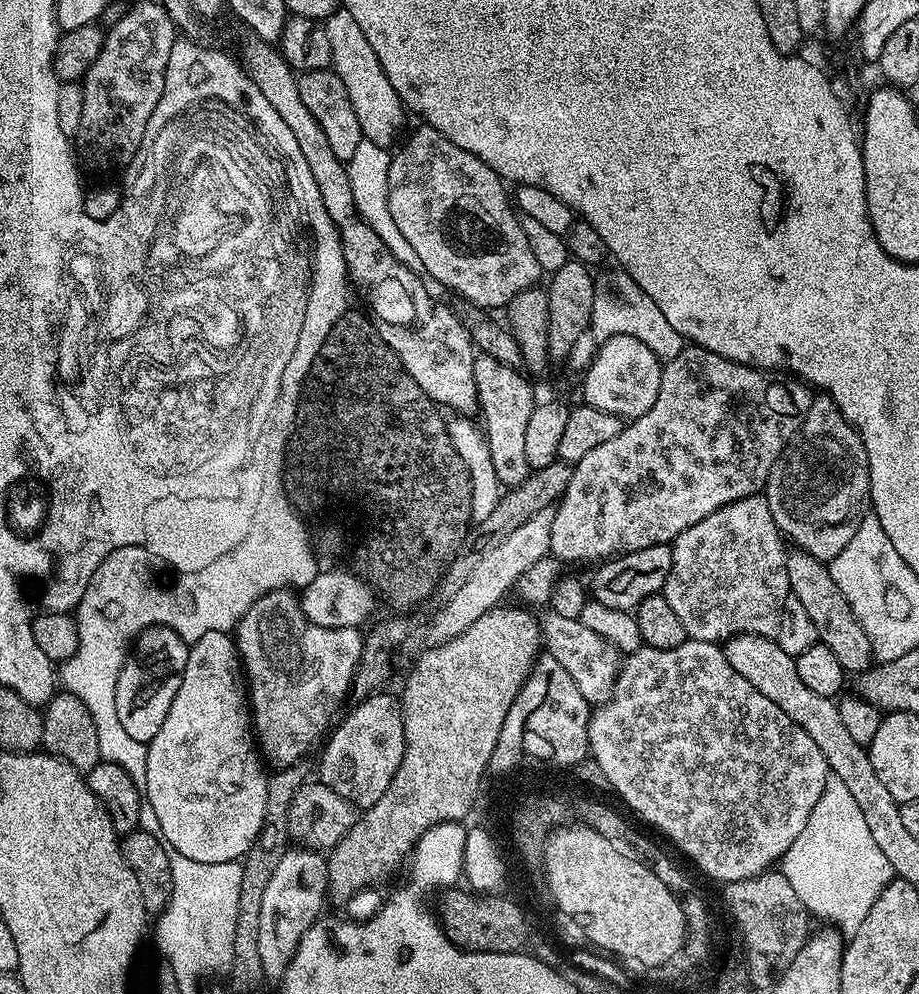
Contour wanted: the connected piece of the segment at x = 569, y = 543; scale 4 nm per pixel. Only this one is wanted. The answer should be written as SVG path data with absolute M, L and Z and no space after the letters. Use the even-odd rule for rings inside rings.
M686 346L680 351L680 356L667 361L660 370L660 389L658 398L654 398L654 406L646 410L646 414L635 417L631 422L625 423L624 429L610 442L602 442L586 454L572 469L572 477L566 486L564 495L554 508L554 522L550 526L550 553L561 562L567 560L596 560L603 561L617 554L637 552L649 548L652 544L671 545L672 541L682 534L682 530L690 530L694 522L702 522L706 514L714 514L722 506L730 502L738 502L747 496L757 495L767 485L770 470L779 461L784 448L794 433L802 426L806 414L810 410L814 399L814 392L803 380L791 374L777 374L772 370L751 368L745 364L735 364L732 360L722 358L705 348Z

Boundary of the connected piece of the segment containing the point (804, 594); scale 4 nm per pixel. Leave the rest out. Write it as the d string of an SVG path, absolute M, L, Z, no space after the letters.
M799 550L788 552L786 558L786 578L788 591L810 614L814 621L817 641L830 646L832 653L842 662L845 673L859 674L871 668L874 663L870 638L866 638L866 630L862 630L862 622L854 618L854 610L850 610L850 602L846 602L846 594L838 590L838 582L830 574L828 564Z

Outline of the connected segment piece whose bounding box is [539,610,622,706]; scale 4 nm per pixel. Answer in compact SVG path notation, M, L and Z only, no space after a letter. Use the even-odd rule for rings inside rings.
M551 610L545 612L545 616L541 615L539 621L542 644L547 655L558 658L560 665L566 669L566 674L574 678L574 686L578 686L582 698L586 698L589 705L605 704L616 685L616 676L622 663L621 653L610 642L606 642L602 634L594 634L594 630L582 626L580 619L562 618Z

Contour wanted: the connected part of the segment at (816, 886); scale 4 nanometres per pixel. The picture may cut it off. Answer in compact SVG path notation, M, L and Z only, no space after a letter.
M829 775L826 790L822 790L822 798L818 798L818 806L810 810L810 818L806 821L802 834L798 834L798 838L790 842L790 850L784 852L782 871L786 882L794 886L794 894L798 894L806 911L848 938L855 934L858 926L862 926L866 914L870 914L870 906L878 902L878 894L882 894L882 890L886 890L888 883L894 879L890 862L886 859L886 854L878 850L878 842L874 842L874 837L870 835L866 818L862 818L862 810L858 810L858 802L854 802L850 790L846 790L845 784L834 775Z

